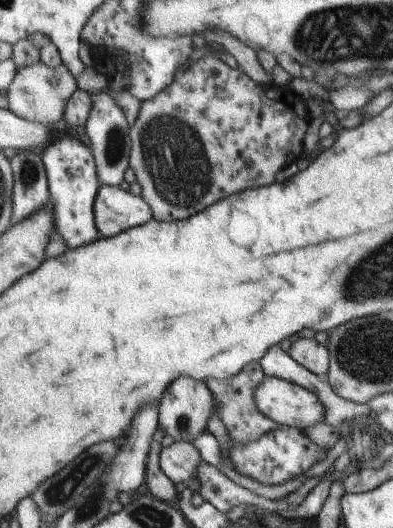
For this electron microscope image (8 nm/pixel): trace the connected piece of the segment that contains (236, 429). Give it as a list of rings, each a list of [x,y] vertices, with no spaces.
[[[252,363],[244,367],[244,370],[234,379],[216,380],[214,384],[208,384],[217,398],[221,413],[220,419],[229,430],[231,437],[237,440],[237,443],[251,443],[253,440],[259,439],[263,434],[280,426],[276,421],[260,412],[255,401],[256,389],[266,378],[267,374],[264,372],[261,363]]]

